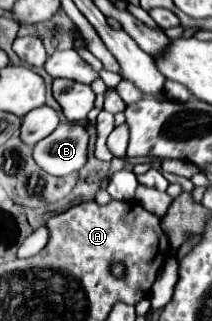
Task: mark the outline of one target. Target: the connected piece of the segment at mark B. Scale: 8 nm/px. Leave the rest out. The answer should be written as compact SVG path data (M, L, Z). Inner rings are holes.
M62 124L34 146L34 160L52 176L76 174L88 162L88 140L84 126Z

